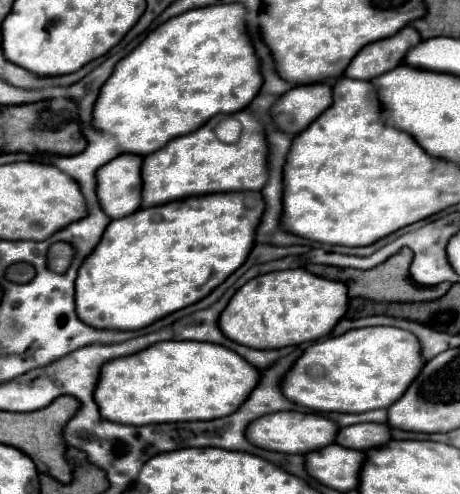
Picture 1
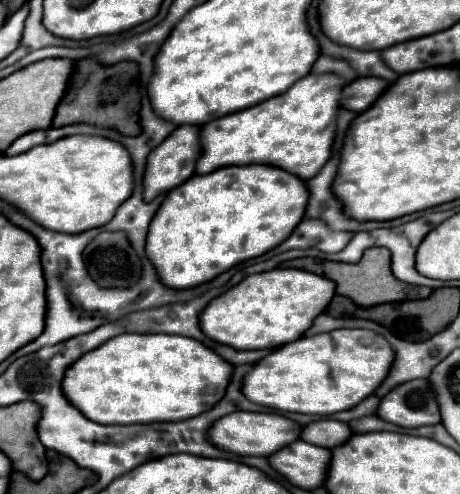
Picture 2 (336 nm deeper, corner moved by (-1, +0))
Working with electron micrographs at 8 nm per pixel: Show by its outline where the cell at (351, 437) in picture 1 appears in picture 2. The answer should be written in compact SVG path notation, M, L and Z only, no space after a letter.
M315 420L303 426L301 440L307 440L309 444L323 446L323 448L335 448L343 444L351 436L351 428L345 422L339 420Z

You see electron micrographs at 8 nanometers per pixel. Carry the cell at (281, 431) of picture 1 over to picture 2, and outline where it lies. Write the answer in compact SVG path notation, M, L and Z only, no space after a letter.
M231 412L211 424L207 430L207 440L227 452L235 452L239 456L271 456L279 448L295 442L299 438L301 426L281 414L263 414L263 412Z

